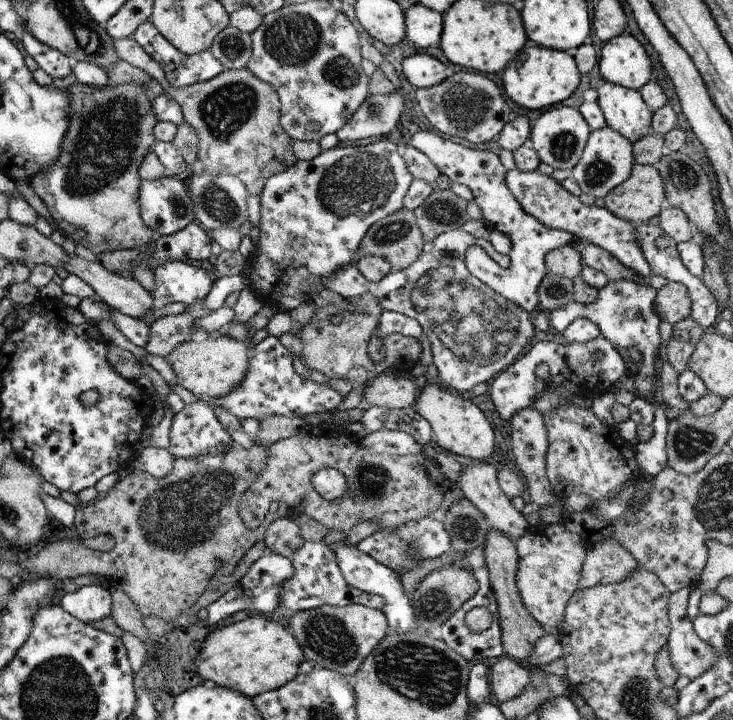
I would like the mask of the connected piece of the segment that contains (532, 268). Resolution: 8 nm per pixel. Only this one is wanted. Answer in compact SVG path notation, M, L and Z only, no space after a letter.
M430 130L416 132L410 138L409 145L426 154L428 159L438 168L439 173L448 176L453 183L467 186L474 195L473 200L478 204L484 222L491 229L502 232L511 239L512 249L508 254L510 266L506 269L502 269L482 247L476 245L468 248L465 253L465 266L471 276L478 278L486 287L494 290L511 304L522 308L522 311L532 313L539 306L538 286L549 272L545 264L546 254L560 246L569 245L574 242L575 237L570 232L545 226L521 208L518 200L506 187L507 169L502 165L495 152L464 148L464 146L450 142L448 138L442 138Z

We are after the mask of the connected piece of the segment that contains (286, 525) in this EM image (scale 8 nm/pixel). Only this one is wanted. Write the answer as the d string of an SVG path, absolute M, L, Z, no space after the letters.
M285 516L269 527L263 542L266 544L267 551L290 558L304 546L306 541L301 536L298 524Z

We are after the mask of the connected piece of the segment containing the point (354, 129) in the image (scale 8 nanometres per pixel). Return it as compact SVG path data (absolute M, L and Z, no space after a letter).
M370 94L343 128L335 134L339 142L356 142L366 138L385 139L392 132L404 110L402 96L394 94Z

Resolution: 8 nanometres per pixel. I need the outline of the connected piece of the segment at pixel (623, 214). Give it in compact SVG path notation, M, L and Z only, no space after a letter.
M635 164L630 178L604 198L609 212L636 224L647 223L667 206L664 182L656 166Z

